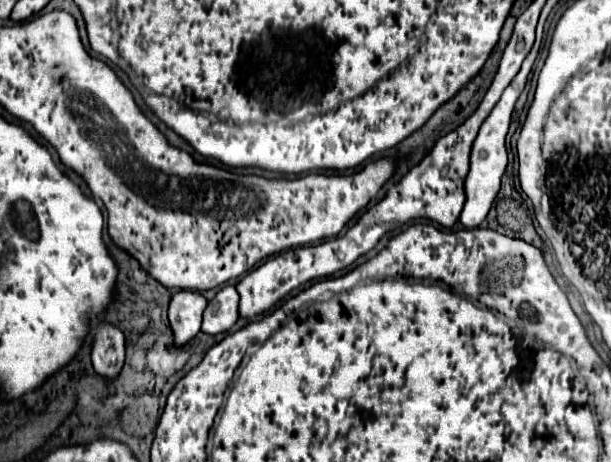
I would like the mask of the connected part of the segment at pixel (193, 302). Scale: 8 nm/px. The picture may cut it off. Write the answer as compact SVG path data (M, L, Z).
M180 290L172 296L168 306L168 320L174 330L174 344L184 346L200 332L204 308L206 298L200 292Z

